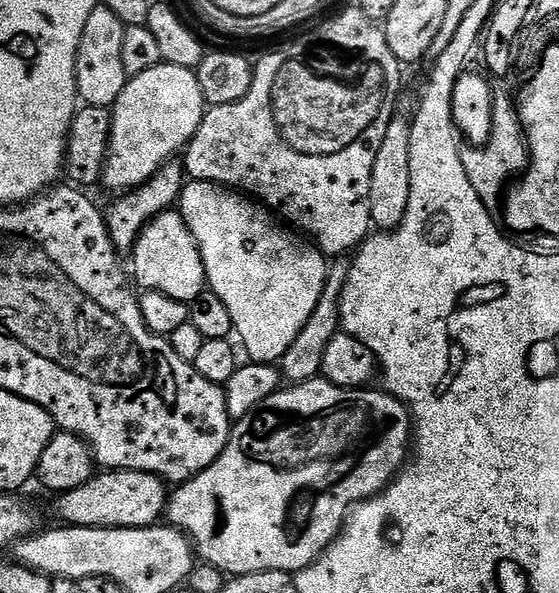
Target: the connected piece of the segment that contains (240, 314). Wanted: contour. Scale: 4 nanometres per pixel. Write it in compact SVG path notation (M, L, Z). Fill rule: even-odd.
M189 179L180 191L178 211L190 234L194 234L198 242L198 250L206 266L207 287L218 294L226 310L230 310L232 327L235 335L240 335L242 348L244 343L248 351L247 359L254 364L276 364L286 354L286 350L294 346L294 338L298 338L302 326L306 326L310 314L314 314L318 298L322 298L330 267L324 253L315 244L277 222L273 213L255 199L245 198L239 191L222 184Z

